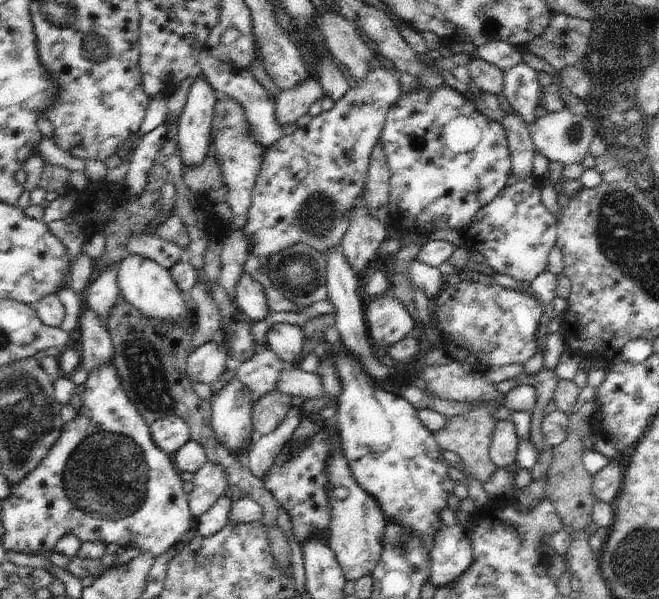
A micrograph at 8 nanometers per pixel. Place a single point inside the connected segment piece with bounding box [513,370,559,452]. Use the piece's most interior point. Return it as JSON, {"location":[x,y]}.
{"location":[544,382]}

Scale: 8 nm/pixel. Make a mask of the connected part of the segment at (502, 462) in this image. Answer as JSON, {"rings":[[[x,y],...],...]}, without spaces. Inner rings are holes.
{"rings":[[[501,420],[493,428],[491,436],[491,448],[489,448],[489,458],[497,468],[505,468],[507,464],[515,464],[515,446],[517,446],[519,436],[515,434],[515,428],[509,420]]]}

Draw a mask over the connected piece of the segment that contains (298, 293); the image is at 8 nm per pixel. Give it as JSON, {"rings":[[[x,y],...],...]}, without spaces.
{"rings":[[[293,244],[293,246],[285,246],[285,250],[269,256],[265,260],[267,266],[267,276],[273,284],[275,290],[279,290],[279,294],[283,294],[283,298],[287,298],[289,302],[293,302],[299,310],[319,302],[319,300],[327,300],[327,286],[325,286],[325,266],[327,260],[321,252],[317,252],[317,248],[311,248],[307,244]]]}

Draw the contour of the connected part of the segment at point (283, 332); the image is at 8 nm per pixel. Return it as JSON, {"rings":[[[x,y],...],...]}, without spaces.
{"rings":[[[275,324],[267,330],[267,348],[283,360],[285,368],[297,368],[301,362],[301,350],[305,344],[305,336],[299,326],[289,324]]]}

